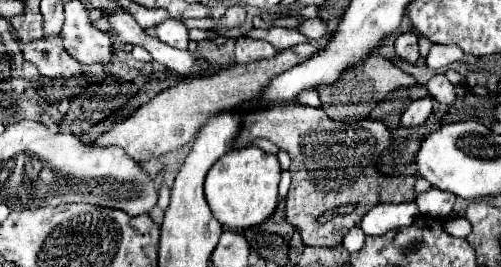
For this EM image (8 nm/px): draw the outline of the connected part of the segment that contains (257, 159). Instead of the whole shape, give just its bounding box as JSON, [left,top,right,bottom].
[205,145,281,231]

